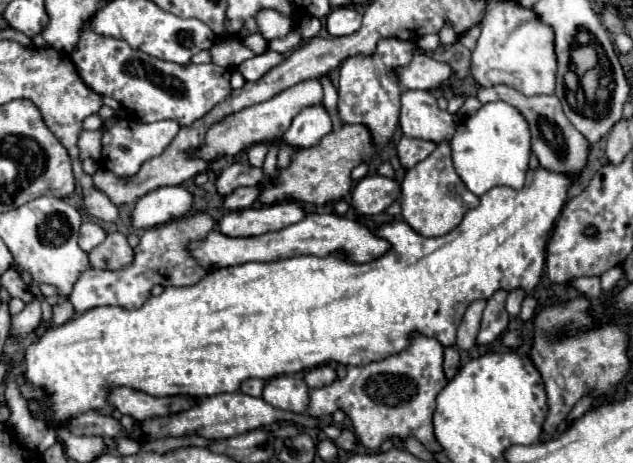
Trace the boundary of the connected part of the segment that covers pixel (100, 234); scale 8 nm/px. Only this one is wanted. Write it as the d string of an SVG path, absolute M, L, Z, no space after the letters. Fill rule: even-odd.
M86 221L82 223L80 227L80 247L90 253L94 247L98 247L102 241L106 239L106 231L98 225L98 223L92 223L92 221Z

